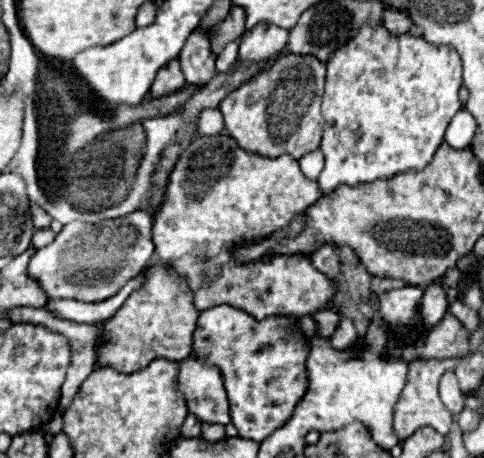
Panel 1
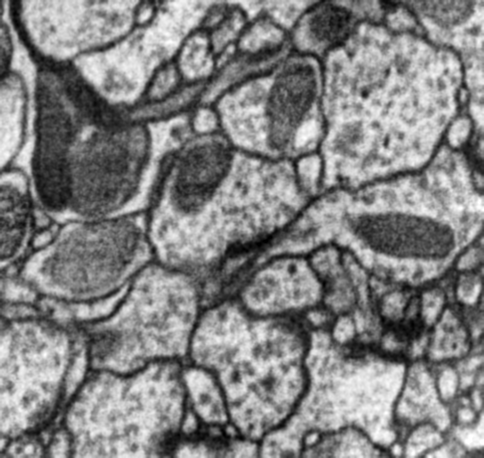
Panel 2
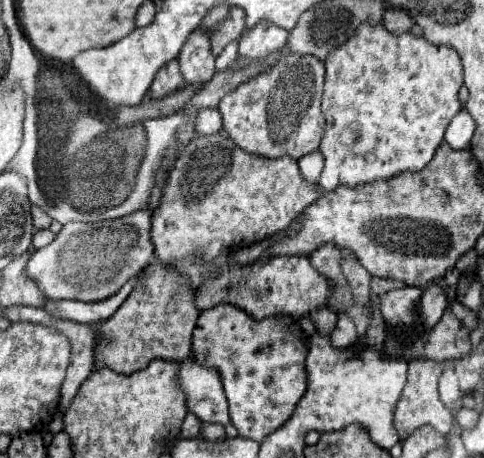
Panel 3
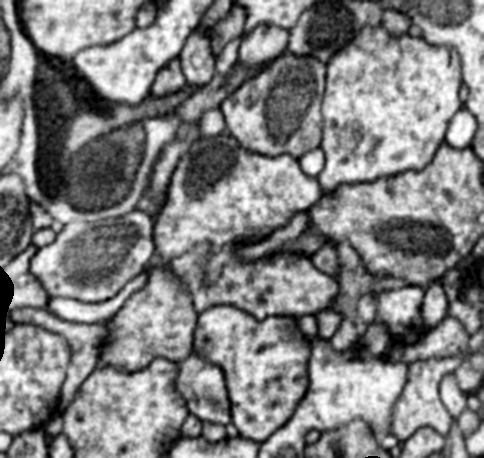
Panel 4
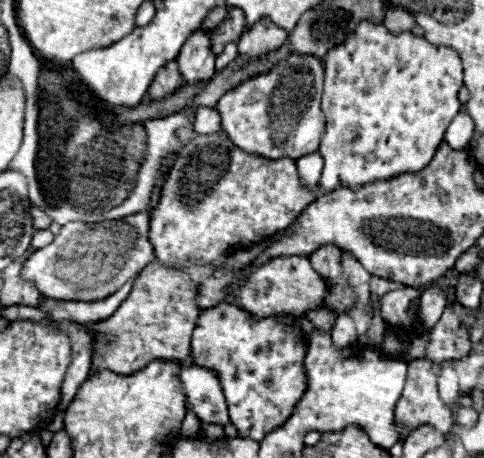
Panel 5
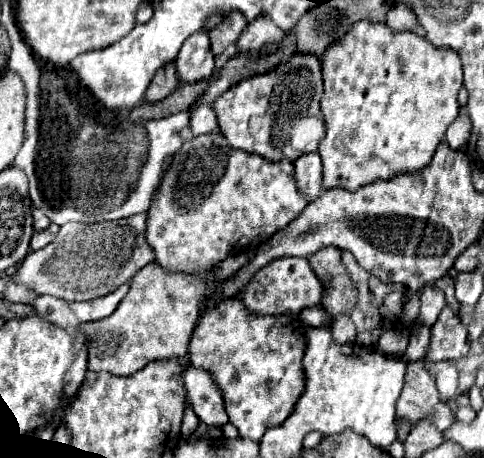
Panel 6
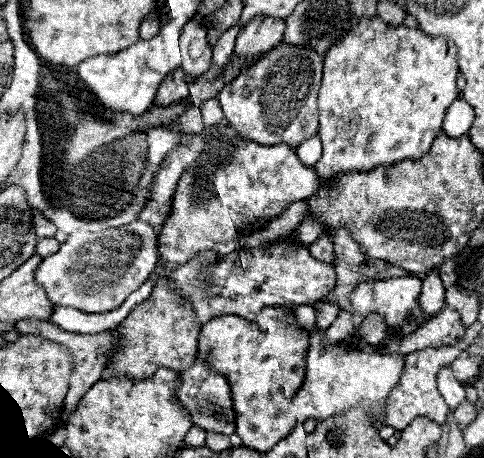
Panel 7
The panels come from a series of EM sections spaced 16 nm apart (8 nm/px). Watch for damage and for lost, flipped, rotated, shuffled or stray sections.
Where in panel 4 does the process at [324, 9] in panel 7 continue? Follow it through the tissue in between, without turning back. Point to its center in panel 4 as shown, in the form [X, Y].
[323, 30]

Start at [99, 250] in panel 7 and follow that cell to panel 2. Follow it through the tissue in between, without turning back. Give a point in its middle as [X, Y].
[86, 262]

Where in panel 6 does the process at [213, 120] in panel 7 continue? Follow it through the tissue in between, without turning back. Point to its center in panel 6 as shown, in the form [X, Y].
[204, 121]

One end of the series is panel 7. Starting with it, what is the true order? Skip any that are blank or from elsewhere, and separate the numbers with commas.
7, 4, 1, 3, 5, 2, 6

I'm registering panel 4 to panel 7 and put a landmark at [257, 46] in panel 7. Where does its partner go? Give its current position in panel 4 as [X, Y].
[260, 56]

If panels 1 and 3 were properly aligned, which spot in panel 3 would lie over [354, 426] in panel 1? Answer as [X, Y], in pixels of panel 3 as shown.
[354, 426]

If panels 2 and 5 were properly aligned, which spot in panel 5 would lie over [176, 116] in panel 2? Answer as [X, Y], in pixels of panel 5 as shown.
[176, 116]

